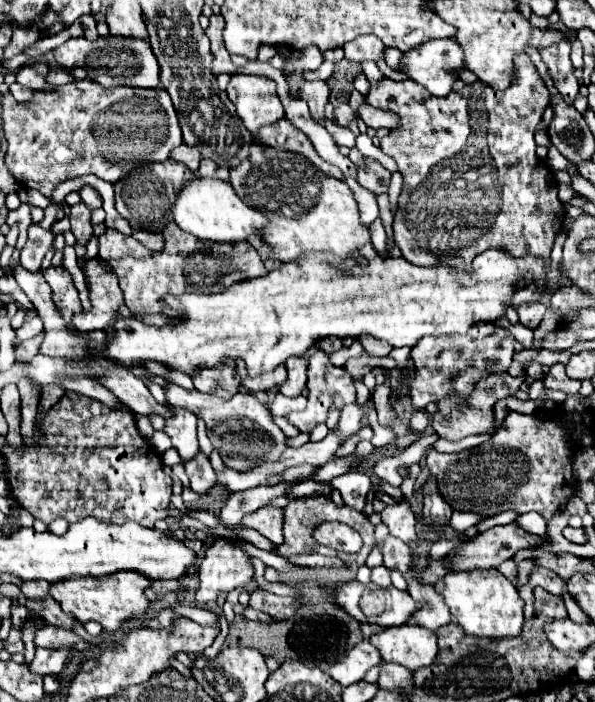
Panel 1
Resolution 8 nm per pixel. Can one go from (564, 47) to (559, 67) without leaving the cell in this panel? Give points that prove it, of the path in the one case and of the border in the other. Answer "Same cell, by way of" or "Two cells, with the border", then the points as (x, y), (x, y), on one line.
Same cell, by way of (561, 57)

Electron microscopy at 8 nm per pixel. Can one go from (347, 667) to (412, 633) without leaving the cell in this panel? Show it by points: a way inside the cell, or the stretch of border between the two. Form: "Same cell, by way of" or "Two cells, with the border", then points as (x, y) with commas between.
Two cells, with the border (369, 640), (378, 649), (380, 656), (383, 658), (383, 661)

